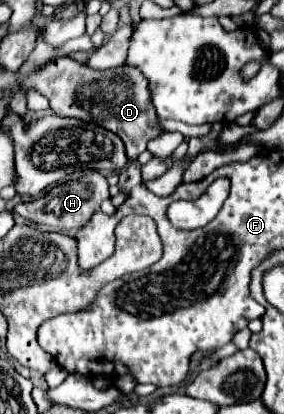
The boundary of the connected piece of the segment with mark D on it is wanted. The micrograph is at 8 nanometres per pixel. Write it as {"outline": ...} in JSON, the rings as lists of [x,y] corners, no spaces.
{"outline":[[[59,57],[47,63],[47,67],[33,71],[21,85],[33,87],[41,95],[45,95],[57,115],[99,123],[101,127],[119,135],[125,143],[129,161],[135,161],[137,155],[147,149],[147,143],[163,133],[157,111],[155,107],[151,107],[149,81],[137,67],[119,65],[99,71],[81,65],[71,57]]]}

